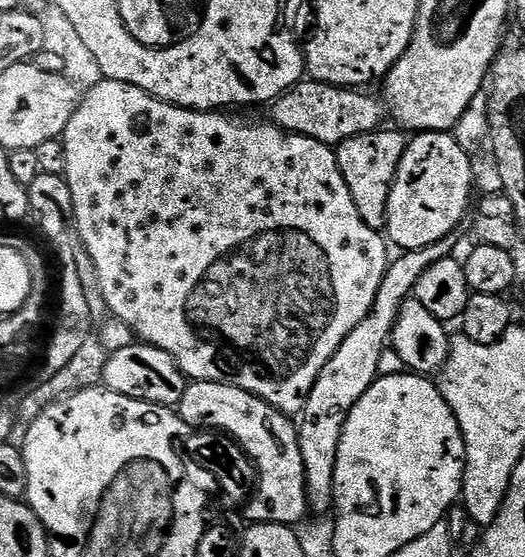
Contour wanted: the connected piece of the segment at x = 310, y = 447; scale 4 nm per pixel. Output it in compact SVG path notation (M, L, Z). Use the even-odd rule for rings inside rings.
M452 233L446 235L444 239L437 241L433 245L425 245L416 251L403 251L399 253L396 259L394 256L394 258L388 262L387 272L381 281L381 289L377 289L377 297L373 301L369 313L365 313L361 325L357 325L357 329L353 329L353 333L349 333L345 337L345 341L341 341L337 353L333 353L333 357L325 365L325 369L321 369L321 373L317 377L313 389L307 395L307 403L301 412L301 420L303 419L303 423L300 422L298 424L299 444L301 445L301 459L305 465L307 505L312 512L316 511L314 512L316 516L326 516L335 506L337 449L341 445L343 426L349 417L349 413L353 409L353 405L357 405L357 401L361 401L361 397L365 397L367 390L375 384L375 380L380 376L379 366L381 365L381 357L389 349L391 334L395 331L395 322L401 313L404 303L412 298L417 281L432 265L437 265L437 261L445 261L456 254L455 246L459 243L457 236L458 234Z

